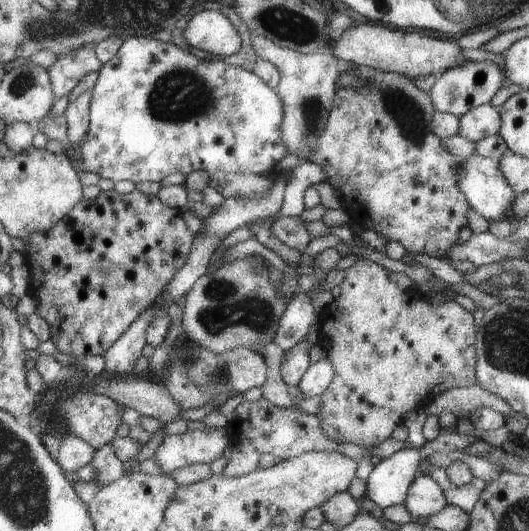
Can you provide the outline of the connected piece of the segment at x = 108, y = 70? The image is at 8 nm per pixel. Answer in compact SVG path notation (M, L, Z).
M129 37L119 49L119 52L104 64L100 70L98 79L94 86L94 97L90 106L89 132L80 144L82 151L82 165L73 162L73 166L79 171L93 172L101 178L109 178L115 184L119 181L139 182L161 182L168 176L183 172L189 176L192 172L207 171L216 173L225 171L226 173L259 173L271 172L281 159L288 154L287 145L282 139L282 122L286 115L284 103L281 97L272 89L265 80L259 78L252 70L230 65L223 61L213 60L207 62L199 60L192 51L185 52L184 48L177 48L169 42L164 43L150 37Z

